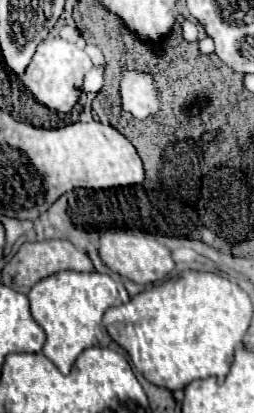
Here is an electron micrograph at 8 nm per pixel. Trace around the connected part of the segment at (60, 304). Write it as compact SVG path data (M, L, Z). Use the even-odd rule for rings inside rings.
M57 272L49 278L37 282L29 292L31 314L35 322L45 330L47 342L43 354L59 368L61 374L69 374L77 356L97 346L97 334L101 330L101 320L107 308L119 306L121 298L117 294L117 282L99 272Z

